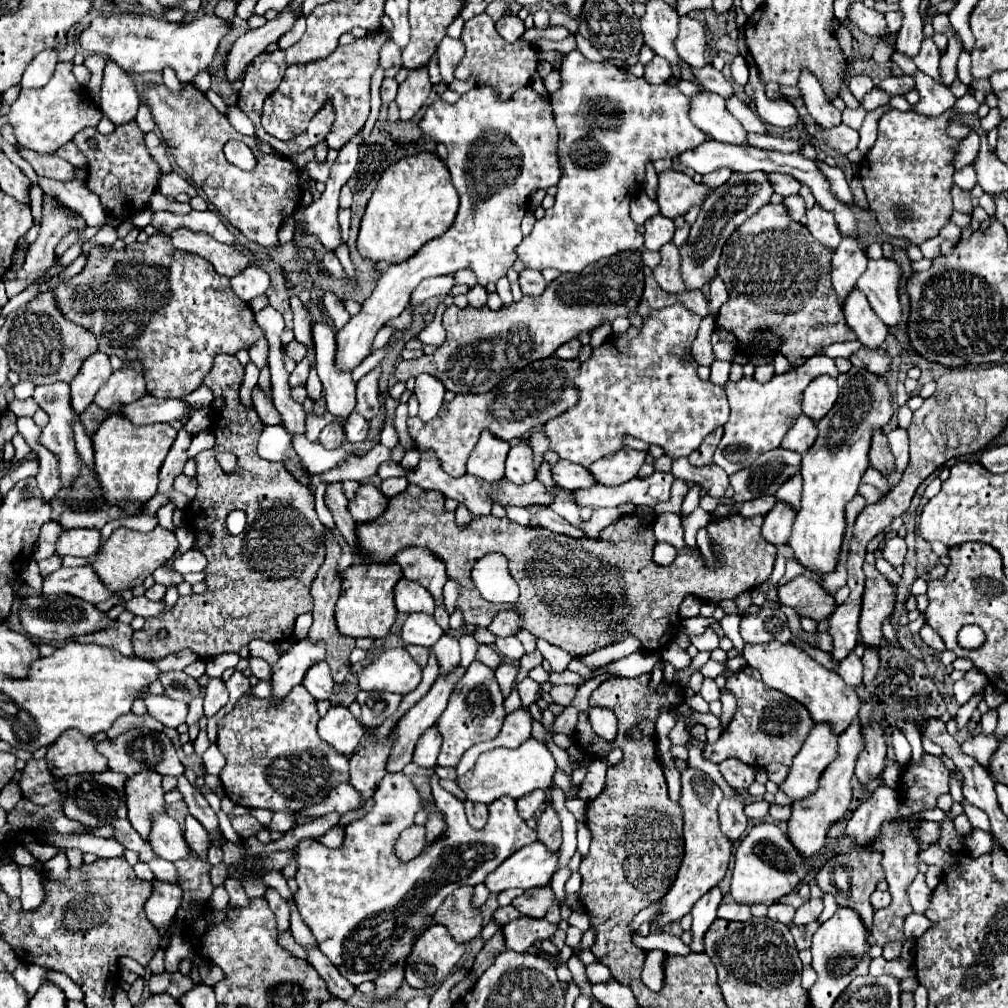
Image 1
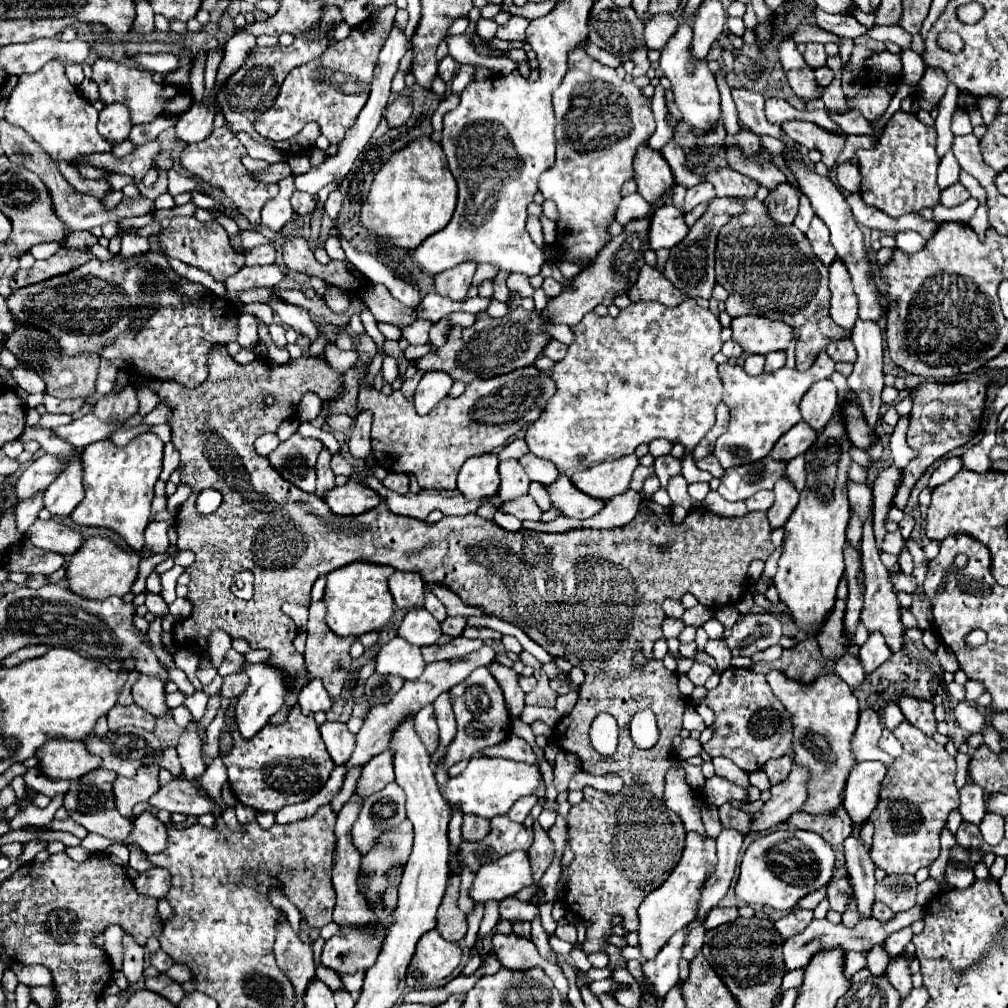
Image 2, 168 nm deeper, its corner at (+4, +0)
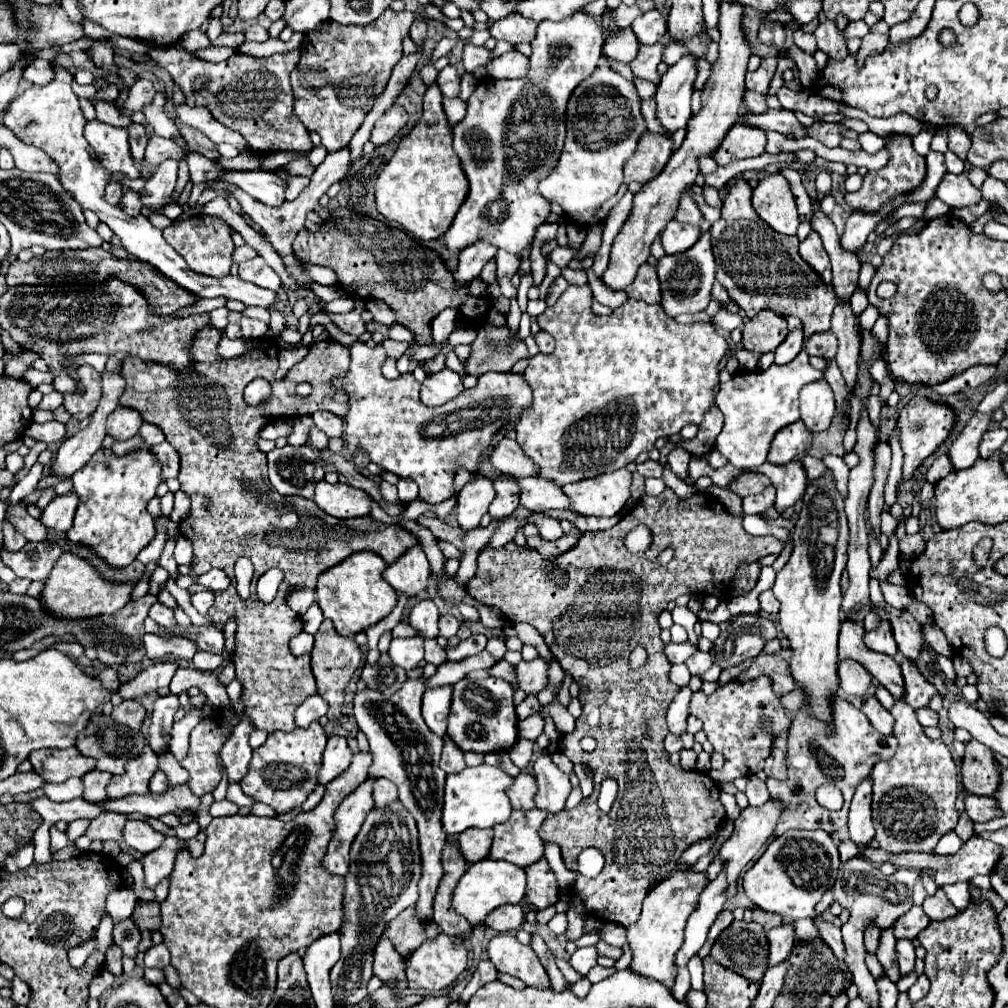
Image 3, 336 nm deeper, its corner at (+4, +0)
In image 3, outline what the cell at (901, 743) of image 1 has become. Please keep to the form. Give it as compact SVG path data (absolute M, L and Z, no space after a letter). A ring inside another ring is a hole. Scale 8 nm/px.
M835 695L831 701L829 723L813 717L809 713L809 707L801 707L795 713L793 723L789 727L789 751L787 751L789 777L787 781L767 779L767 789L771 793L771 799L787 805L775 827L775 835L783 835L789 829L823 829L835 835L839 829L847 825L847 811L857 781L861 781L861 777L867 777L877 761L891 759L895 751L897 751L897 737L879 735L875 729L871 729L867 717L839 695ZM825 783L831 783L837 789L841 789L845 797L841 811L829 811L815 801L817 787Z

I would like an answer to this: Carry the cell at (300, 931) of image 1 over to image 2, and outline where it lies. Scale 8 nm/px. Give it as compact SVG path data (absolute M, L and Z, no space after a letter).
M320 964L315 969L315 973L316 977L329 986L332 991L337 990L343 986L340 978L338 977L338 974L332 969L325 967L323 964Z

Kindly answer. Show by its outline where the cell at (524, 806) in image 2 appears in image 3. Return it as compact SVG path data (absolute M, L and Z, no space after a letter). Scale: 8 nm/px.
M521 771L515 781L513 787L509 787L509 799L513 809L517 811L529 811L535 807L535 795L537 795L537 781L533 775L529 775L527 771Z

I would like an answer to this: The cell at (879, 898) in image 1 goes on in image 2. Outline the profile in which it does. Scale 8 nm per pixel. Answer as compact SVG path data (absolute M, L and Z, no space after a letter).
M875 903L875 905L873 905L873 917L879 919L879 921L891 921L891 919L895 917L895 913L893 913L887 905Z

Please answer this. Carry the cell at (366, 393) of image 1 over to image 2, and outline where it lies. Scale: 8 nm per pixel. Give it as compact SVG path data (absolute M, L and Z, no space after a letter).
M363 411L361 415L355 417L353 429L349 431L349 453L355 459L363 459L367 461L367 457L371 455L371 413Z

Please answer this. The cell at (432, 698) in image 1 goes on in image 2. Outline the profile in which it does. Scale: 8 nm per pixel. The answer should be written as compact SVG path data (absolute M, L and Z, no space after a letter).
M383 751L381 755L373 757L365 767L357 781L357 791L361 797L369 797L377 791L381 791L387 783L395 781L393 775L393 753Z

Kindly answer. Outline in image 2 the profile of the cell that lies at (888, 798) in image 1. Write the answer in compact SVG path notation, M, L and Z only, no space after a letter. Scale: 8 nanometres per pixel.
M857 833L845 839L843 847L845 847L845 857L847 857L845 869L851 879L851 887L853 887L853 895L855 895L859 913L861 917L871 917L871 907L875 903L875 897L873 897L875 865L869 857L869 849L863 845Z

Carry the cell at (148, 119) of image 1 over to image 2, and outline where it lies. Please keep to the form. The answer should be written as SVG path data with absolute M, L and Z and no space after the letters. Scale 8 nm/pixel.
M157 117L155 121L151 123L143 123L143 125L135 125L129 133L129 141L139 147L139 145L145 145L153 139L157 139L157 135L163 131L163 129L169 129L177 123L175 117Z

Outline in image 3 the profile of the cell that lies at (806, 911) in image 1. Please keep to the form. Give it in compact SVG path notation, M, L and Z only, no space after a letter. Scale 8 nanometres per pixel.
M781 923L779 927L767 933L769 937L769 965L777 965L785 961L793 949L795 929L791 923Z

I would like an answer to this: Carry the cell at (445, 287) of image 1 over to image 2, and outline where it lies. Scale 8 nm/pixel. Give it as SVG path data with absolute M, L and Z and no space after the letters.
M463 261L461 265L435 275L437 293L441 297L449 297L453 301L465 301L467 289L471 287L471 281L475 275L475 269L477 269L475 261Z

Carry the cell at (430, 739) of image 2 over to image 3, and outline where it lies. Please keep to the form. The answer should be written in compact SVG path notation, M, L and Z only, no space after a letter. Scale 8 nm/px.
M451 687L443 689L431 689L423 693L423 719L427 727L443 737L447 733L447 715L449 715L449 705L451 705Z

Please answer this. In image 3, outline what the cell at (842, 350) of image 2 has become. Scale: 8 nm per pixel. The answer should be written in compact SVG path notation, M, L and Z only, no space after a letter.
M831 331L827 333L815 333L809 341L805 341L805 351L809 355L819 355L825 359L833 359L837 353L837 339Z

